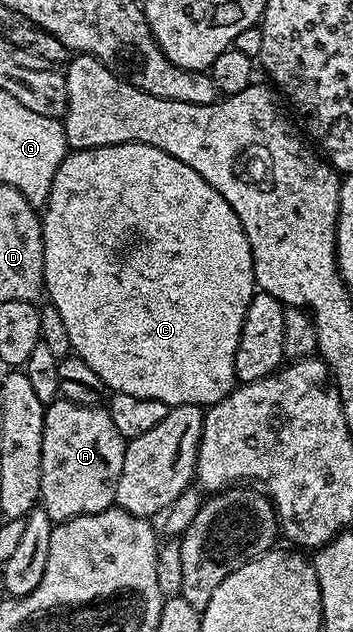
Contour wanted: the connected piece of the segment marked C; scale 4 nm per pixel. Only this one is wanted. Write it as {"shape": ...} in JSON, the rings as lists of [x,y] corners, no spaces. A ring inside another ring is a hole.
{"shape":[[[120,143],[106,147],[92,147],[82,151],[70,150],[59,164],[51,181],[47,206],[41,215],[43,233],[44,294],[49,303],[59,309],[63,325],[67,325],[67,337],[72,354],[78,355],[105,382],[113,393],[131,393],[131,397],[151,397],[163,401],[169,407],[195,405],[208,409],[223,401],[235,386],[235,353],[243,329],[243,317],[247,305],[255,294],[253,281],[253,254],[247,241],[247,233],[235,217],[235,209],[191,165],[183,165],[163,149],[146,143]]]}

